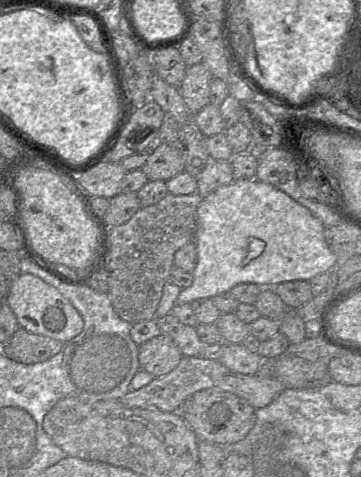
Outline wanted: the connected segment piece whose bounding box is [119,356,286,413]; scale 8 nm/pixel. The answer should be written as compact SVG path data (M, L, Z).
M183 356L179 364L168 374L155 377L149 384L138 390L130 390L119 401L127 408L157 409L168 413L178 412L189 396L208 388L219 388L231 392L247 401L255 409L269 405L286 389L283 383L275 377L261 378L257 375L245 375L232 371L219 360Z

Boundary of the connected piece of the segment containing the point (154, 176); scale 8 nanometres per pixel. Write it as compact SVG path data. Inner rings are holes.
M163 142L159 143L141 169L148 181L167 182L184 171L183 144L180 148Z

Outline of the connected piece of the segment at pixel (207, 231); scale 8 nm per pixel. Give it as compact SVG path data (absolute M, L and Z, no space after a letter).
M256 178L234 180L203 196L196 214L197 265L192 272L191 286L183 288L177 304L197 299L211 299L229 292L239 284L256 284L274 288L286 281L309 281L314 276L330 272L338 265L338 256L324 238L325 226L312 212L275 186Z

